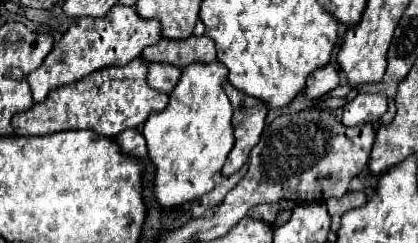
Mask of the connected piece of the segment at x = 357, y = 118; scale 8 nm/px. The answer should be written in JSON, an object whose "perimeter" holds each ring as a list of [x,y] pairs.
{"perimeter":[[[357,94],[343,108],[343,126],[375,124],[387,112],[387,98],[383,94]]]}

